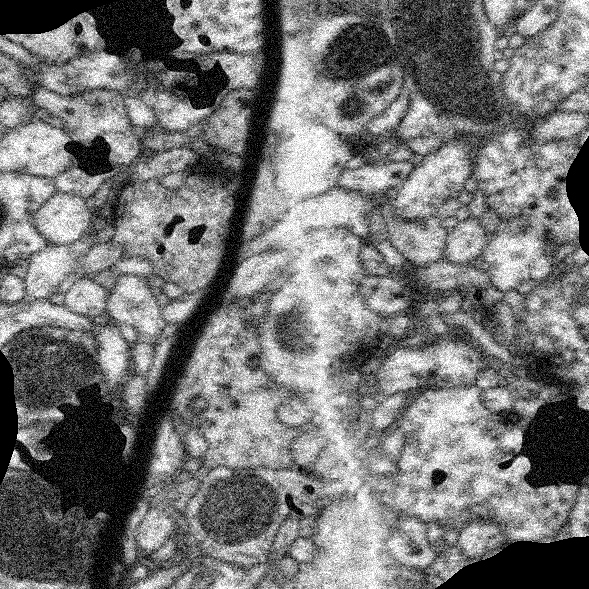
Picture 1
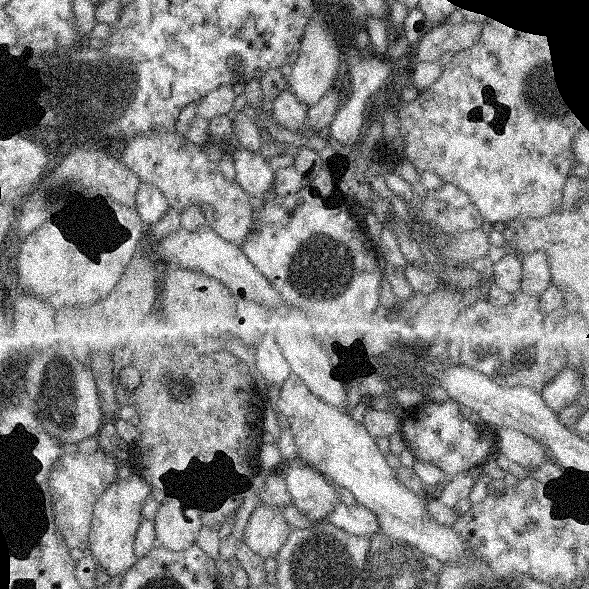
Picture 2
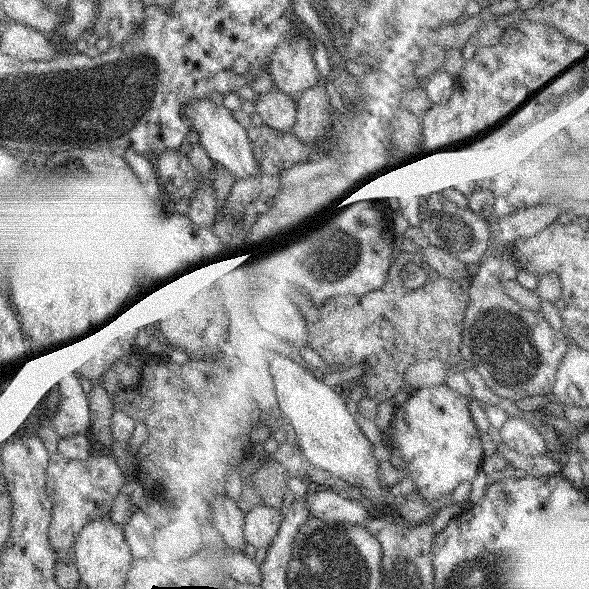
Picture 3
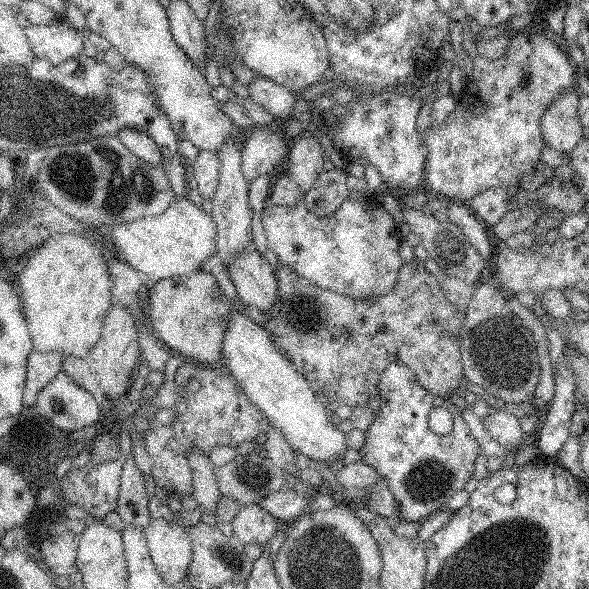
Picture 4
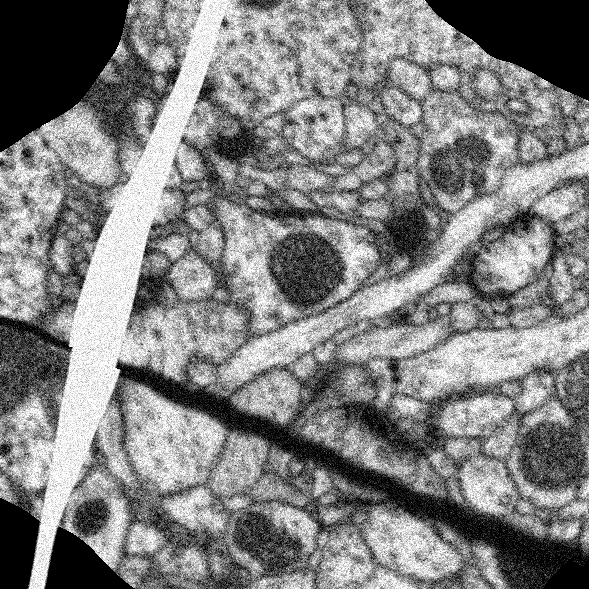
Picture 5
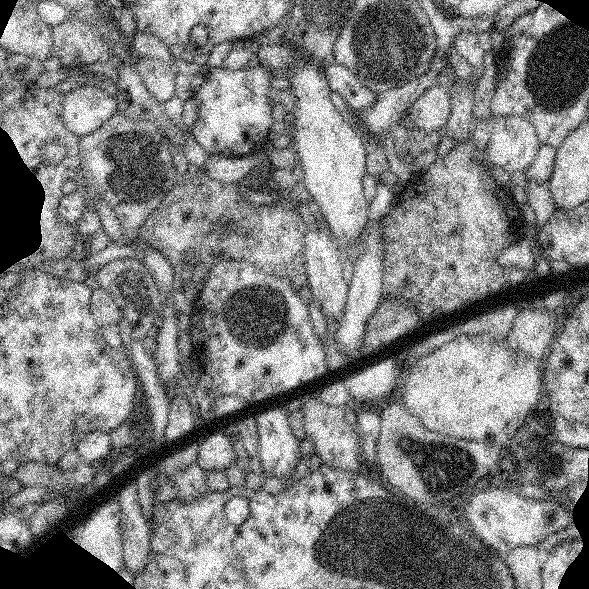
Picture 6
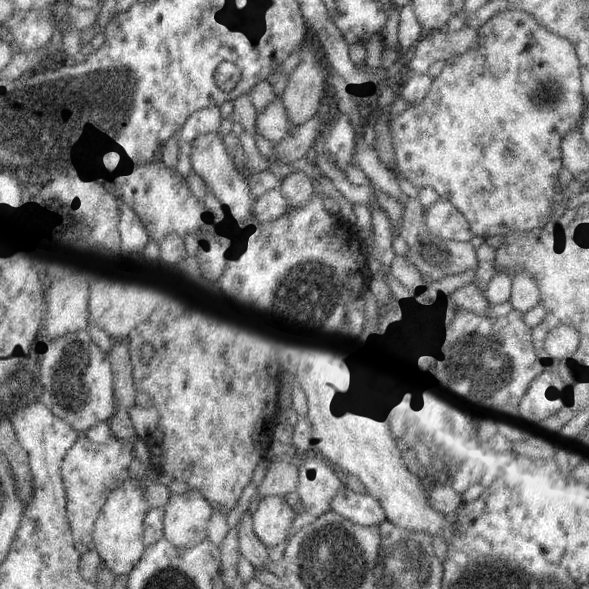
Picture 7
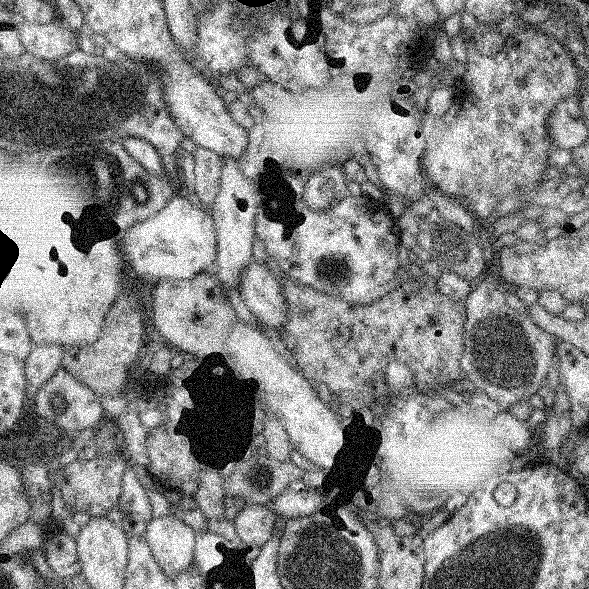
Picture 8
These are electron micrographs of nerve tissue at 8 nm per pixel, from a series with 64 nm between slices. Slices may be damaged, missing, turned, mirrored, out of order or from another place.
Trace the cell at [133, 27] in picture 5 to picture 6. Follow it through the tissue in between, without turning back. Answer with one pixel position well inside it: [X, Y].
[52, 478]

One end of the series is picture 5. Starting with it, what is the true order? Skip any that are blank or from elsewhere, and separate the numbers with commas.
5, 2, 7, 6, 3, 1, 8, 4

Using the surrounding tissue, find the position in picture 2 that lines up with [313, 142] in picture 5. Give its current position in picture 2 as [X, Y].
[432, 216]

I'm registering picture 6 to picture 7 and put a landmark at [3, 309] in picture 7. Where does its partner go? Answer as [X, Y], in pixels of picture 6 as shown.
[588, 372]

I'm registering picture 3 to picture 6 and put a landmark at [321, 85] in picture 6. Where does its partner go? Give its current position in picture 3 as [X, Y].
[371, 502]

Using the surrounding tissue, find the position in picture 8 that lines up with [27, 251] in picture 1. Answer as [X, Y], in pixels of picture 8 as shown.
[200, 578]

